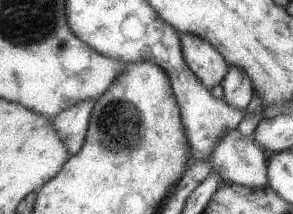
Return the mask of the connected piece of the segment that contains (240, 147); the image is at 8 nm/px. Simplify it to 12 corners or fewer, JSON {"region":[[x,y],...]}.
{"region":[[235,129],[208,161],[225,182],[268,186],[268,163],[251,136]]}

